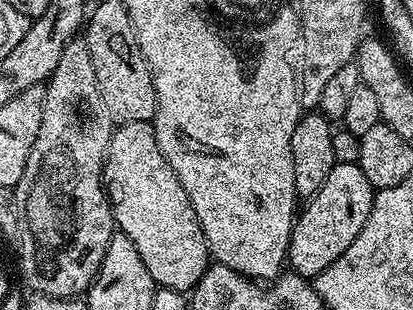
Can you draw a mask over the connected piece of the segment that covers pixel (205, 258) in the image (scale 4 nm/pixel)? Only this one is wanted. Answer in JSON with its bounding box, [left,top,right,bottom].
[104,122,210,292]

